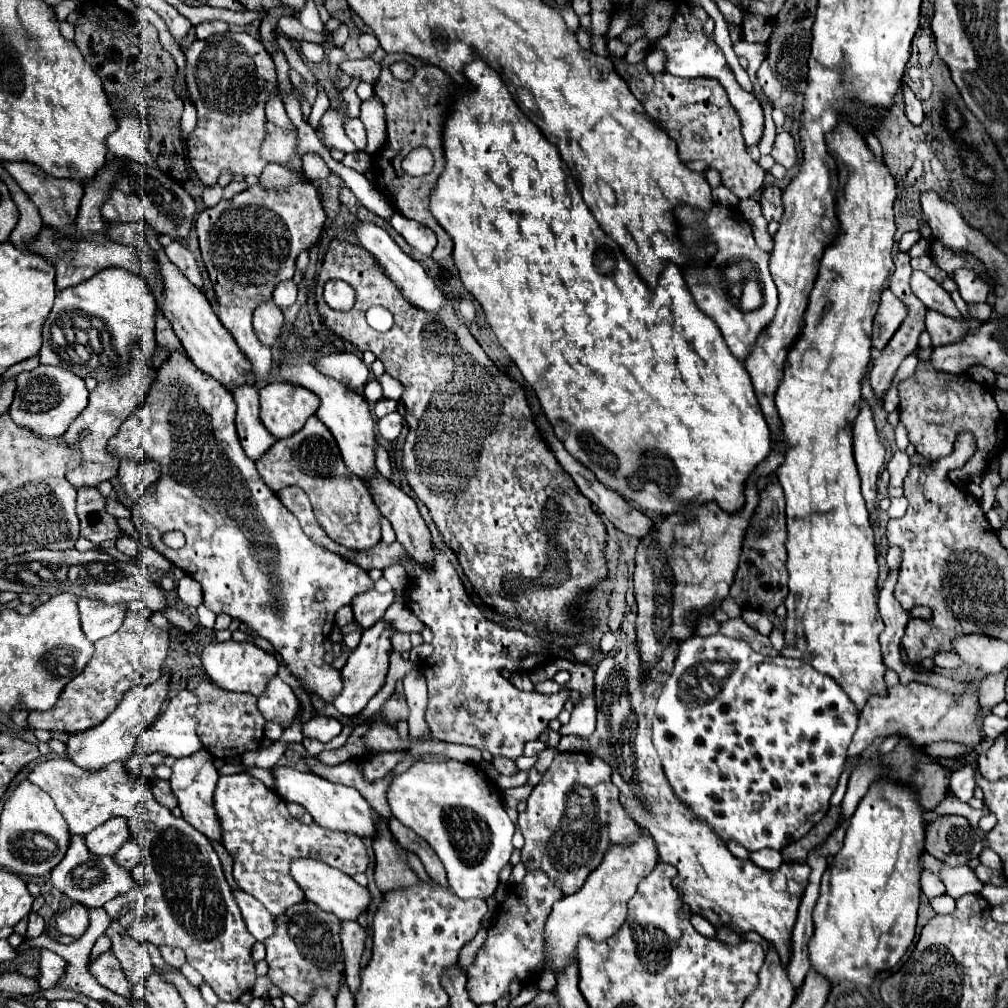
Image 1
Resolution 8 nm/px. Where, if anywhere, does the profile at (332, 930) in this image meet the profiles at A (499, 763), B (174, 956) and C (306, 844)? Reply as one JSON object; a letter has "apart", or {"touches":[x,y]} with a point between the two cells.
{"A":"apart","B":"apart","C":{"touches":[290,906]}}

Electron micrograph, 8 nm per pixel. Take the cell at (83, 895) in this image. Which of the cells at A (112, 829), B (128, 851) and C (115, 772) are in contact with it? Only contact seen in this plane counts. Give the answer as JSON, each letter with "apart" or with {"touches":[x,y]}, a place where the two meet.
{"A":{"touches":[93,852]},"B":{"touches":[120,864]},"C":{"touches":[77,834]}}

